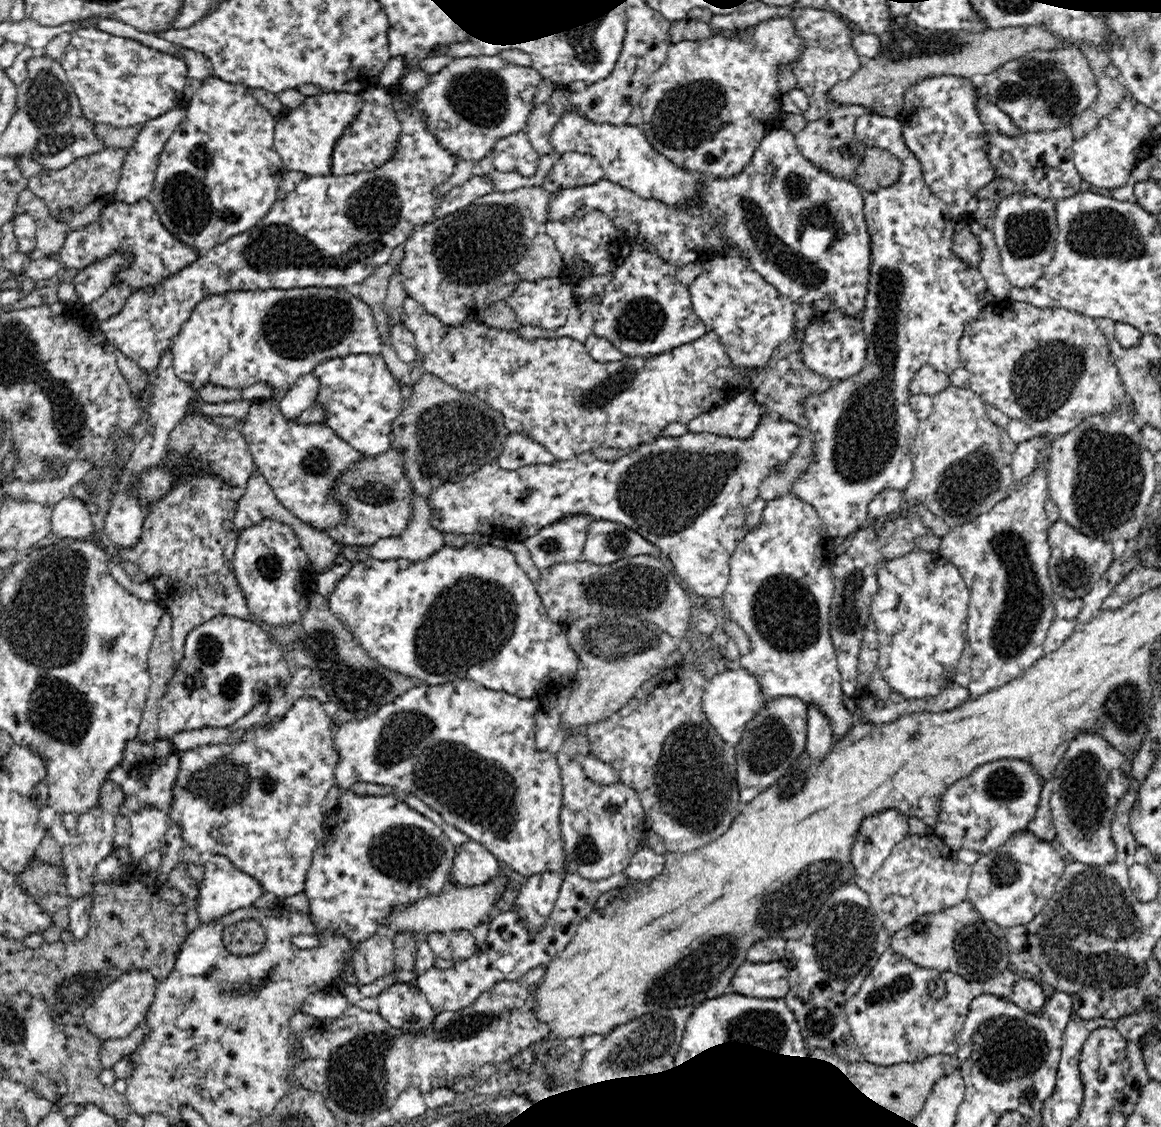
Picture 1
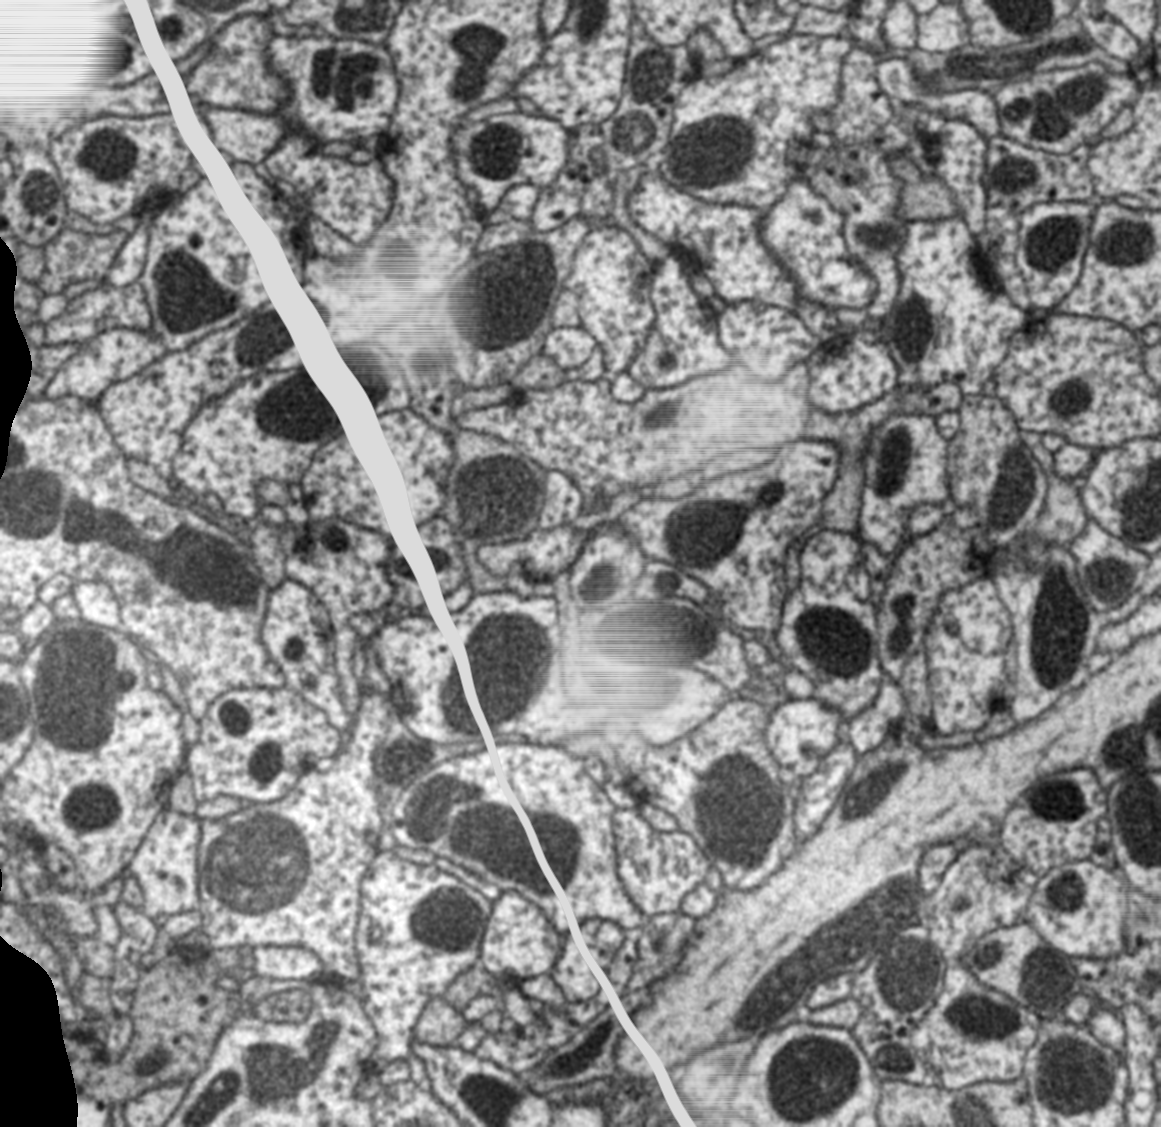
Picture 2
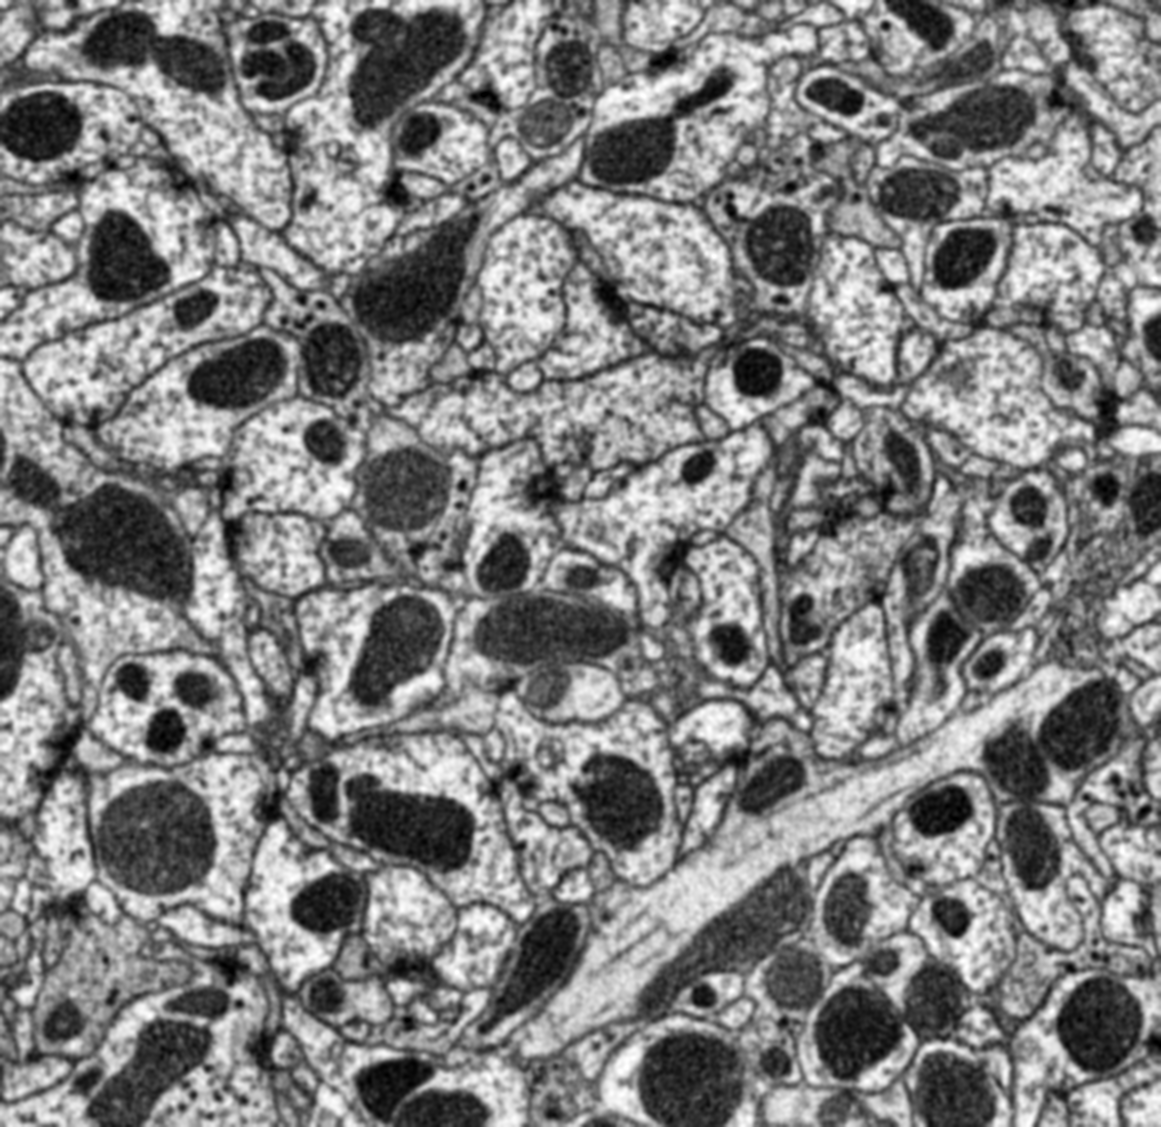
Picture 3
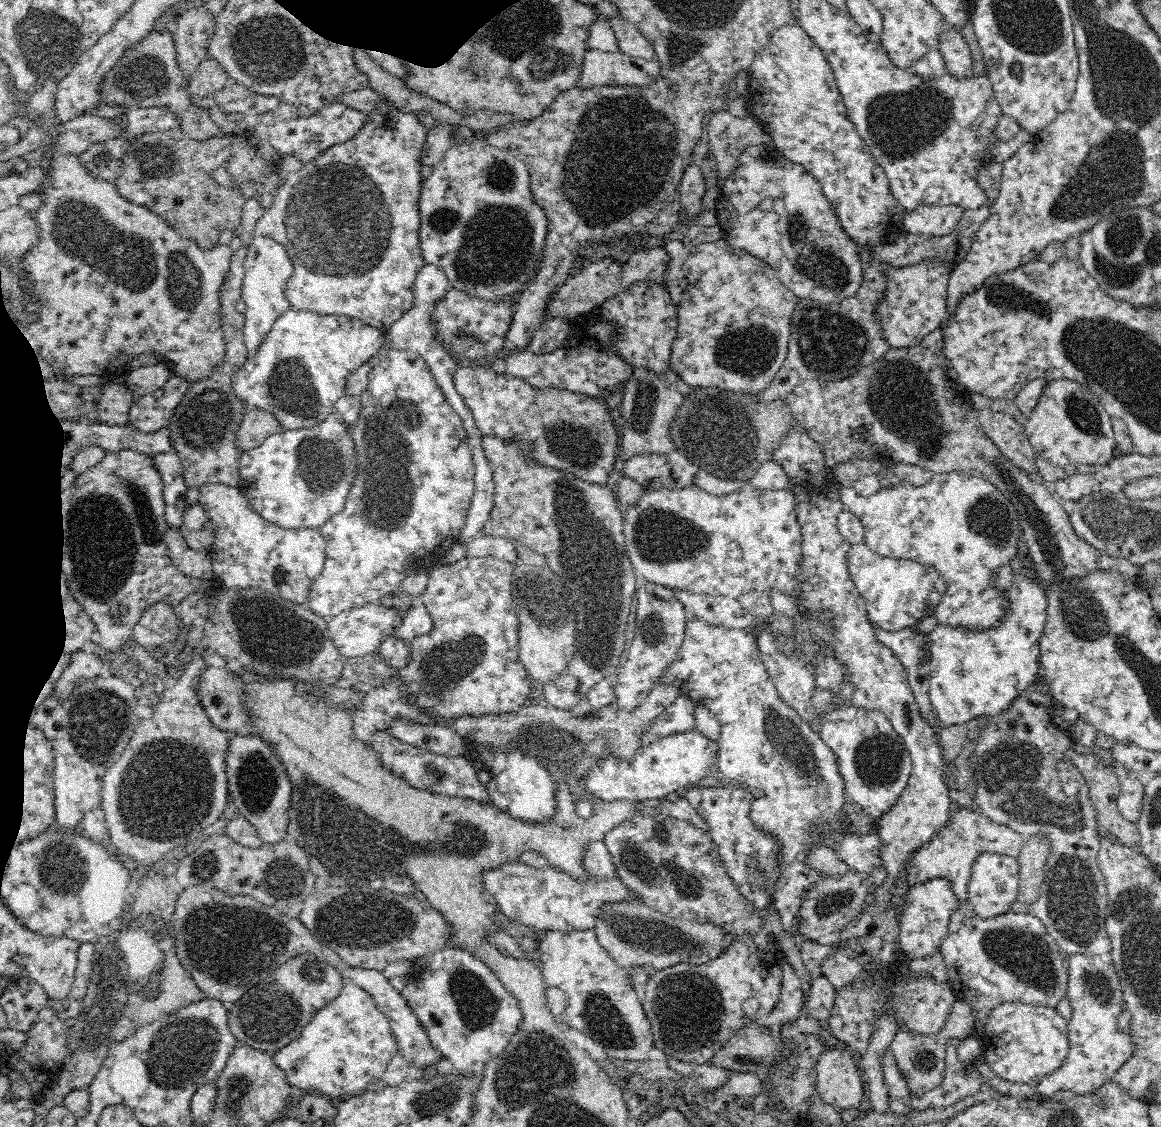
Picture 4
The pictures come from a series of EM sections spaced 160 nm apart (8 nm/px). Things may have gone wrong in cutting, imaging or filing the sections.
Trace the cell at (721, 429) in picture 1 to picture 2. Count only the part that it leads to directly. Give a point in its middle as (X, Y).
(741, 460)

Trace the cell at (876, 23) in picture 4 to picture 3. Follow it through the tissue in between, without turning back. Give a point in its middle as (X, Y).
(3, 302)

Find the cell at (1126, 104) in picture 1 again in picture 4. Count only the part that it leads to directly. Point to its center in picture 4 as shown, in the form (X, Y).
(1097, 1049)

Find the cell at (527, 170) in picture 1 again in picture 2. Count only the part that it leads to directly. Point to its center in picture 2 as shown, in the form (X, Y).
(520, 201)

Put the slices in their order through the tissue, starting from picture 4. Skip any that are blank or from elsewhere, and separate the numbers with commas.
4, 3, 2, 1

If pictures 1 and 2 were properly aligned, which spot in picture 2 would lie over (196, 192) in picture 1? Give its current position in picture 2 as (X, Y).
(188, 277)

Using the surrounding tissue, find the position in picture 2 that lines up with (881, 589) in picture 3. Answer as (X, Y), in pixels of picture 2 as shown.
(988, 578)

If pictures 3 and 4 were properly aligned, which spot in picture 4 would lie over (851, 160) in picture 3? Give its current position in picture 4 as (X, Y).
(1101, 828)

